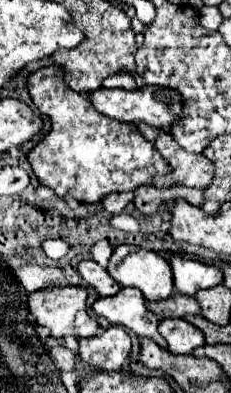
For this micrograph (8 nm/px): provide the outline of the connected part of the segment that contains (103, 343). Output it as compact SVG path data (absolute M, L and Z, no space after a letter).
M109 327L97 337L79 339L79 357L95 369L119 371L131 363L131 339L123 327Z

